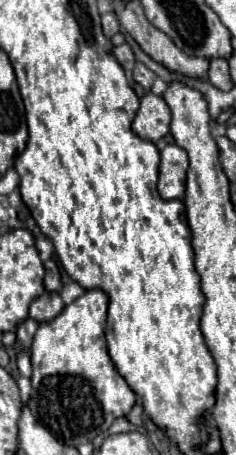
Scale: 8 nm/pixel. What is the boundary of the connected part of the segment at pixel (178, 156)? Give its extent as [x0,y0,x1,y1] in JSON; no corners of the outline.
[158,144,188,200]

